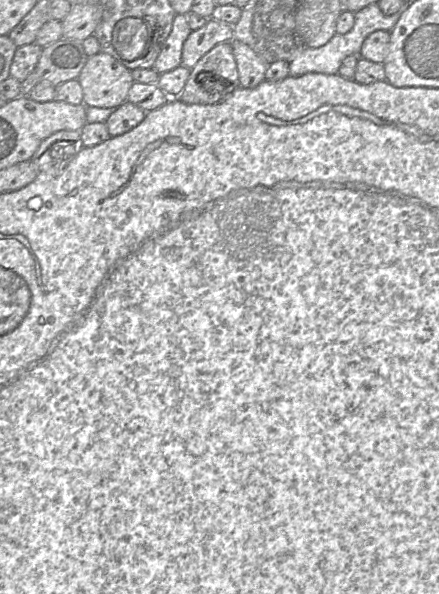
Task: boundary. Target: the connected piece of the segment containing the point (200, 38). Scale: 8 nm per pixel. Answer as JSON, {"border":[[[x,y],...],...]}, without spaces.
{"border":[[[208,18],[201,28],[191,31],[182,48],[181,65],[188,69],[193,66],[214,46],[234,39],[234,25],[222,20]]]}

